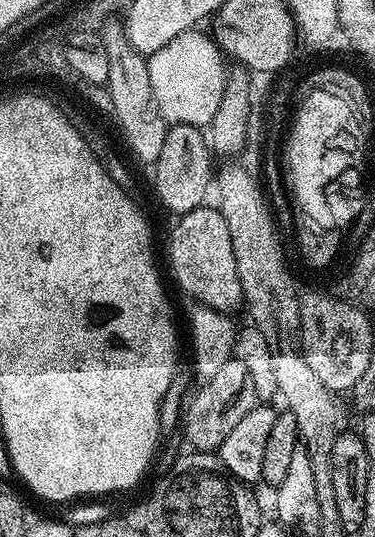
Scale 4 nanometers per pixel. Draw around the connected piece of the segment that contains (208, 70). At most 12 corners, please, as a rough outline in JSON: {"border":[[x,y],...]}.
{"border":[[210,34],[148,58],[168,124],[208,126],[229,80]]}

